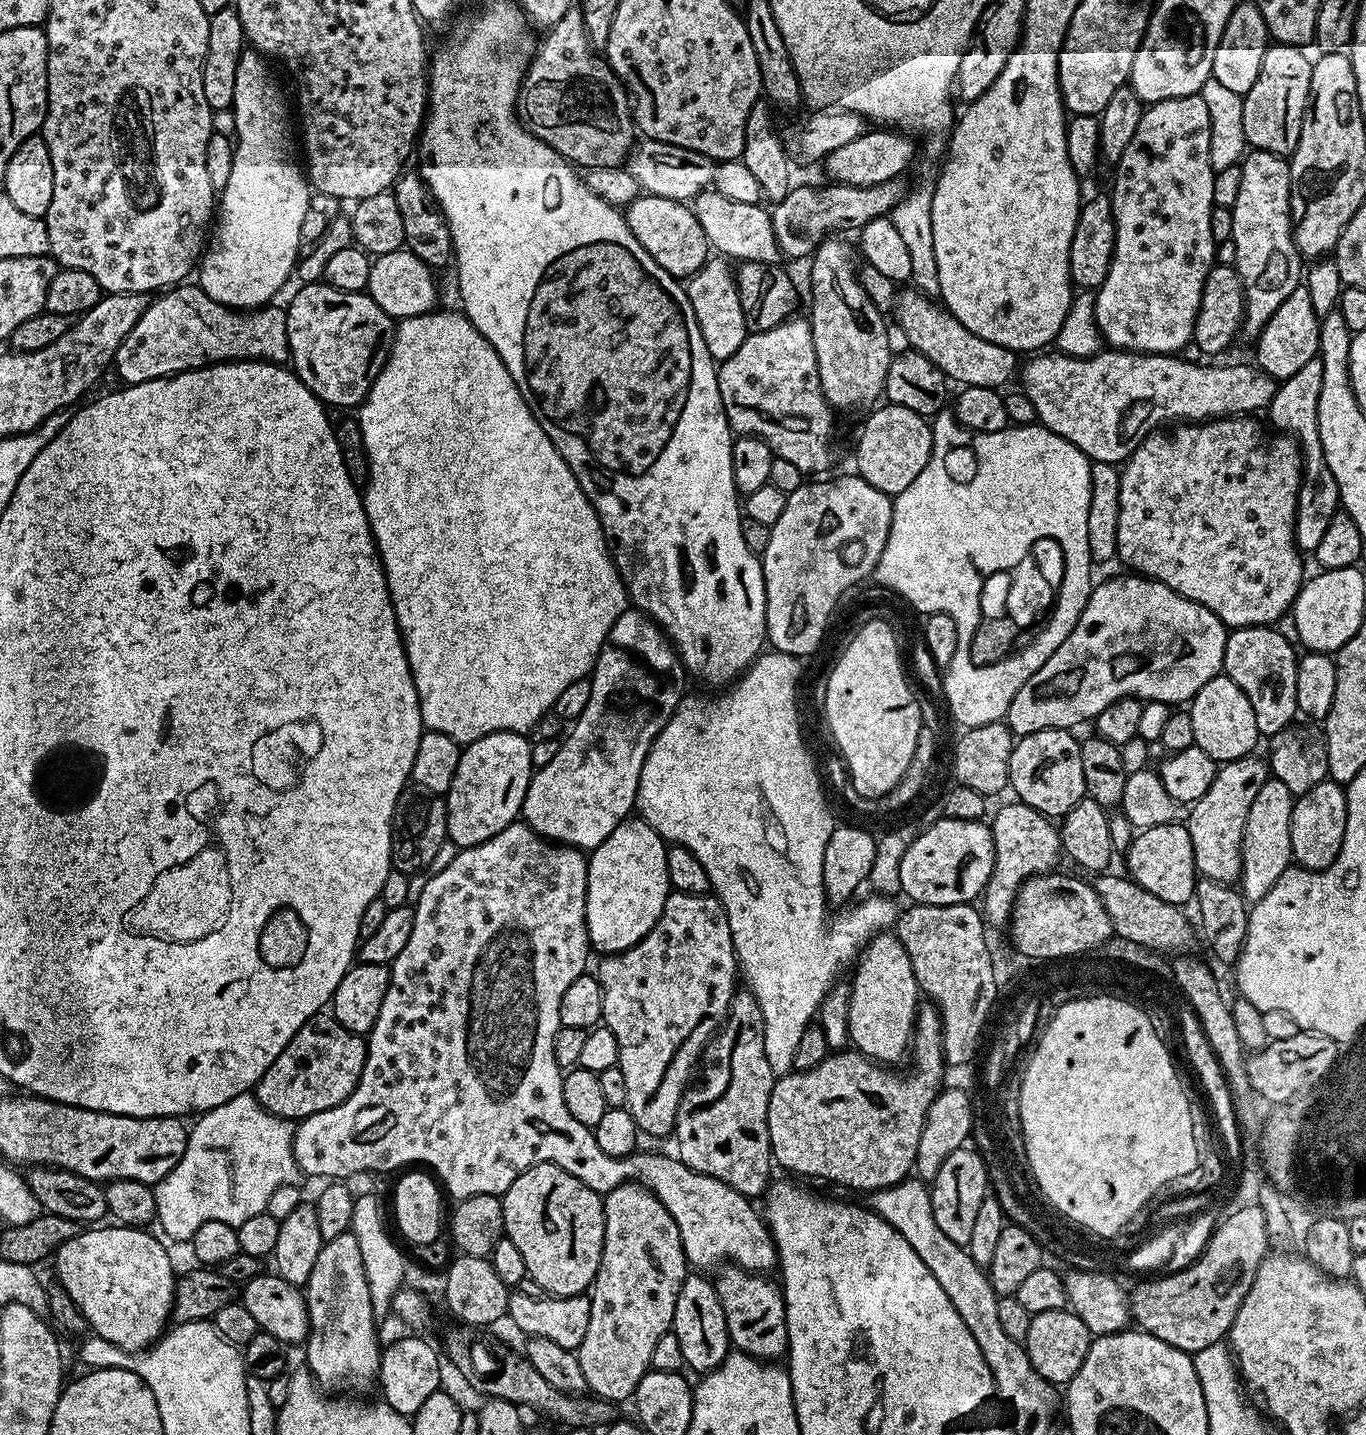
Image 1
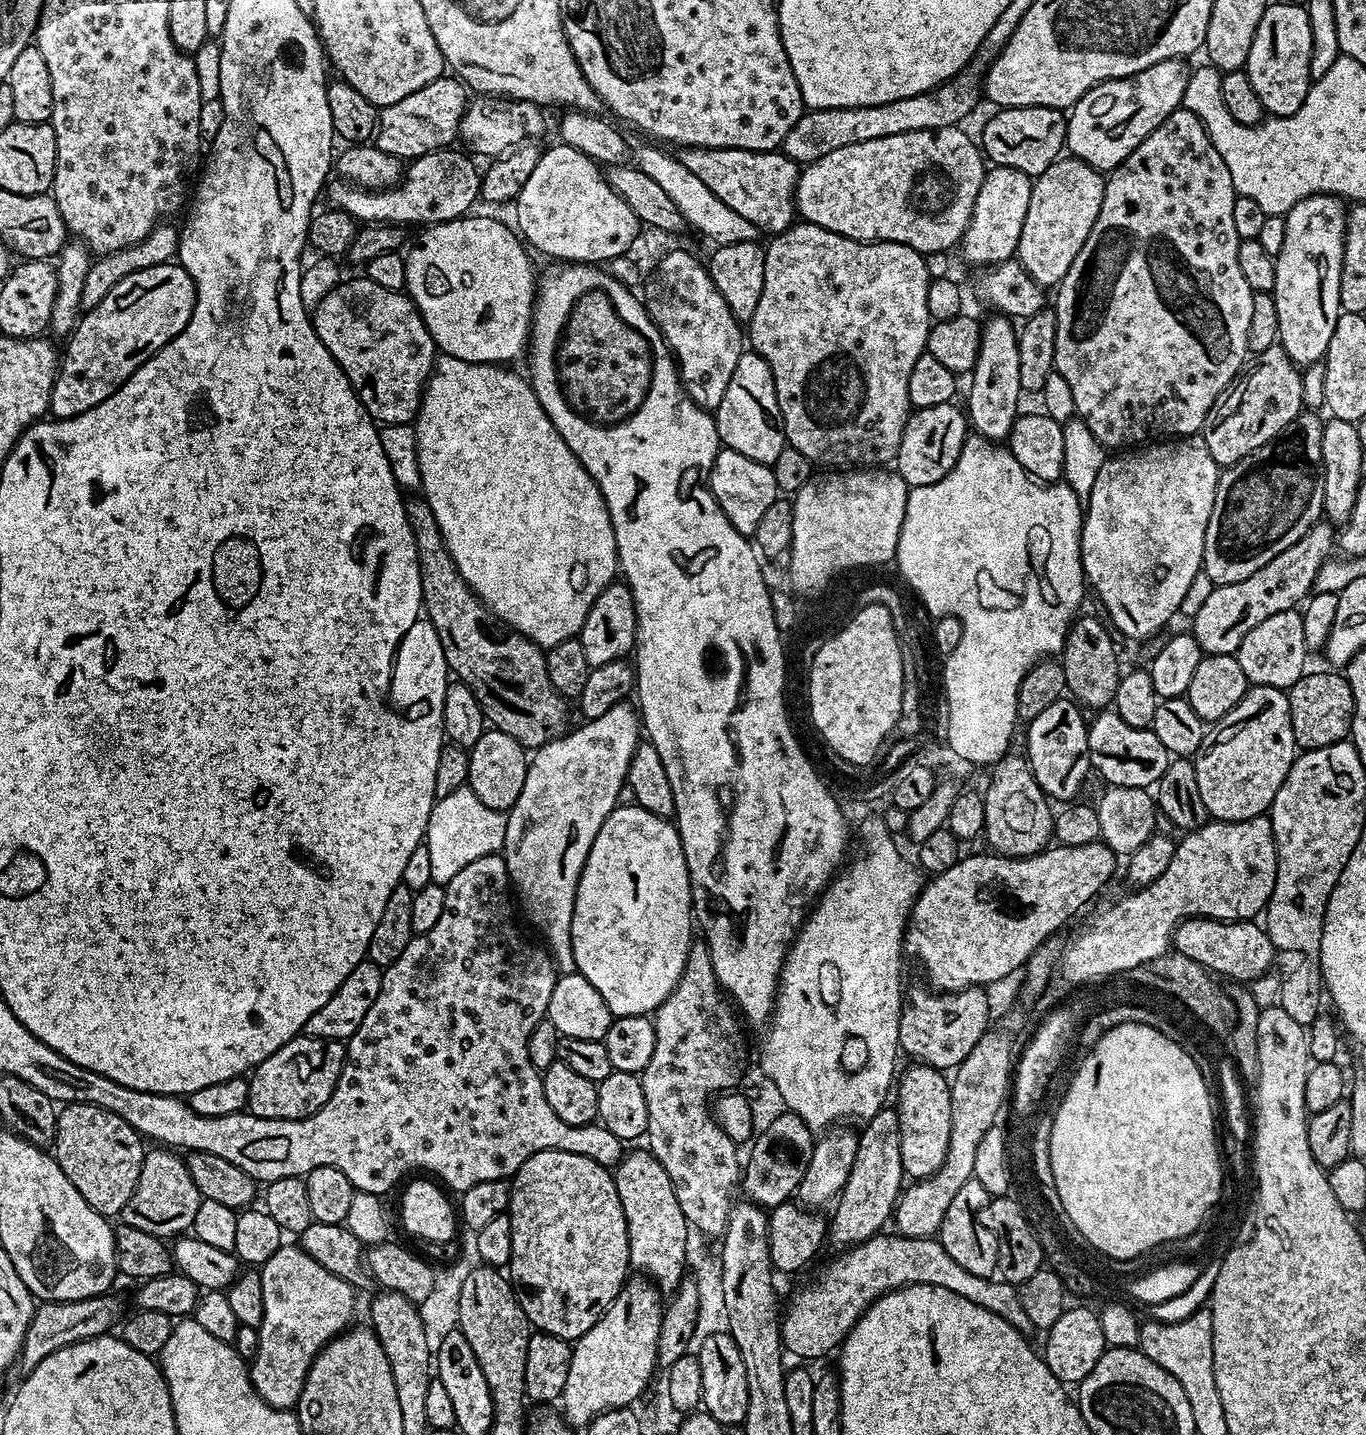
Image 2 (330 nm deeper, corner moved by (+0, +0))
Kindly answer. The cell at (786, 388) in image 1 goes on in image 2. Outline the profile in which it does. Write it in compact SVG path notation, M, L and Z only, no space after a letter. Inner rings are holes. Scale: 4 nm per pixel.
M807 222L793 223L792 227L787 228L785 232L777 232L771 237L772 240L766 244L764 248L764 281L762 282L762 298L758 298L758 307L754 310L754 318L747 321L746 324L746 340L750 345L751 351L757 352L762 358L766 358L766 362L770 366L770 370L774 374L774 390L778 398L778 406L782 414L782 422L784 423L784 439L787 447L799 450L800 453L806 454L806 458L812 460L816 466L884 466L895 461L898 454L898 446L902 442L902 434L904 427L910 415L912 403L910 402L910 370L914 370L914 362L918 362L920 355L926 351L928 346L928 332L934 323L930 310L926 306L926 294L928 293L928 282L930 273L926 262L924 261L925 253L914 250L905 244L898 242L890 242L889 240L877 240L875 242L865 242L862 240L851 240L842 234L834 234L830 230L826 230L817 224L809 224Z

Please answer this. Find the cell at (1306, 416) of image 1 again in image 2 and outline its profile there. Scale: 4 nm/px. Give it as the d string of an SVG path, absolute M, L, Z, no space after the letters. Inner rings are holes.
M1304 410L1270 442L1258 446L1237 464L1227 465L1218 478L1214 494L1214 510L1206 526L1202 571L1216 586L1242 582L1254 570L1262 570L1270 558L1278 558L1282 550L1294 546L1321 519L1324 511L1324 467L1322 467L1322 430L1324 420L1315 411Z

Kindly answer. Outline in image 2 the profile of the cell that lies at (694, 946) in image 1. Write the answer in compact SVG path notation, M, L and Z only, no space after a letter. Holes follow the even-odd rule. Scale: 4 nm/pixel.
M693 943L678 986L674 986L666 1002L656 1008L651 1022L656 1035L654 1054L646 1070L639 1073L642 1094L646 1094L648 1115L646 1148L654 1154L654 1158L658 1158L658 1162L662 1162L662 1170L670 1174L674 1198L678 1198L678 1206L682 1206L682 1214L688 1219L689 1225L696 1227L707 1238L720 1238L724 1235L734 1203L732 1191L735 1188L737 1191L742 1180L742 1156L736 1153L739 1152L737 1144L728 1137L726 1130L720 1128L710 1101L717 1094L723 1094L739 1085L736 1083L744 1072L745 1025L738 1019L733 1005L726 999L726 993L714 974L714 962L707 944Z

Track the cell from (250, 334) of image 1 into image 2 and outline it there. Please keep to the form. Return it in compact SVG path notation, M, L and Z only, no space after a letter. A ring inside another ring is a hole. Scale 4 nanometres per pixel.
M178 262L150 266L146 270L138 270L122 278L122 282L118 282L118 286L114 286L114 290L110 290L110 294L106 294L106 298L102 298L98 306L94 306L94 310L81 315L76 321L72 335L67 337L68 349L65 352L63 349L56 381L52 387L51 415L58 420L74 418L106 402L106 398L110 398L114 390L121 388L132 377L138 366L142 366L150 357L158 354L158 350L162 350L166 342L182 334L186 322L190 322L190 314L195 305L196 284L188 271Z

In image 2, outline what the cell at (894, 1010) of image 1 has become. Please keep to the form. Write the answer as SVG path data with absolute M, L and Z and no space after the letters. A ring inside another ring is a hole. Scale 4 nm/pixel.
M919 1062L911 1065L898 1080L894 1092L894 1107L900 1127L900 1149L905 1177L919 1182L942 1166L950 1146L951 1083L941 1069Z

